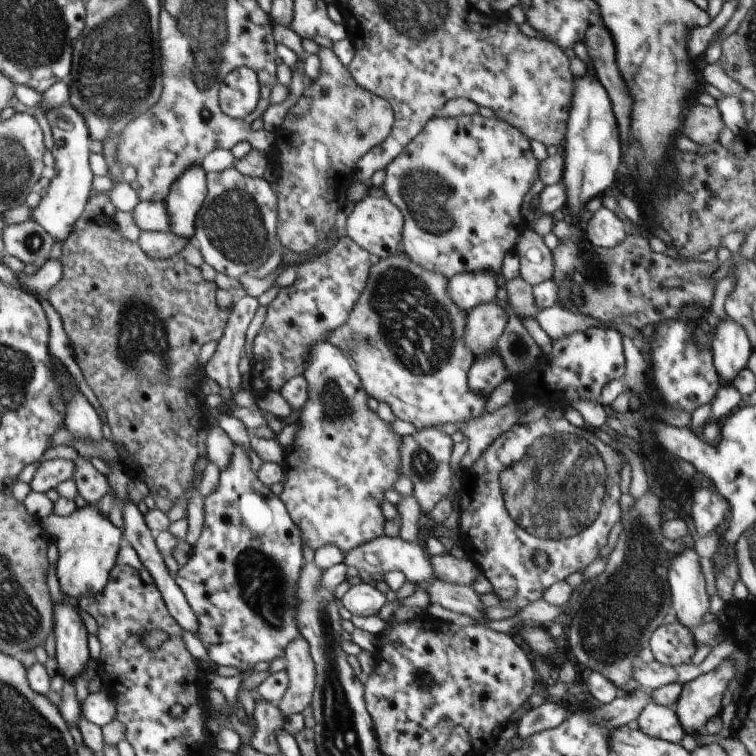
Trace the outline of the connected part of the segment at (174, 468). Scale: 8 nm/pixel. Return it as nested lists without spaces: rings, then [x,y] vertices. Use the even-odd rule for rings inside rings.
[[[97,216],[94,218],[95,222],[92,222],[88,228],[78,229],[70,235],[70,238],[62,243],[62,255],[60,256],[60,264],[62,264],[62,278],[60,282],[50,290],[46,292],[46,300],[49,300],[50,304],[61,315],[63,328],[69,338],[70,345],[73,347],[73,358],[76,364],[82,371],[82,376],[85,376],[86,384],[90,386],[92,392],[98,398],[103,410],[107,414],[107,422],[111,428],[111,440],[116,444],[122,446],[132,458],[134,462],[134,468],[138,468],[137,471],[143,475],[144,482],[147,484],[151,491],[151,496],[154,499],[155,505],[162,512],[167,513],[174,502],[178,498],[182,498],[190,488],[194,485],[194,466],[196,466],[196,460],[198,460],[198,431],[204,427],[207,418],[203,418],[200,415],[199,409],[195,403],[195,399],[192,394],[198,390],[198,386],[202,385],[202,379],[204,378],[204,366],[198,362],[198,352],[202,350],[202,346],[210,341],[219,341],[224,334],[224,328],[228,324],[228,316],[232,314],[230,310],[232,308],[218,308],[216,304],[216,290],[217,285],[214,282],[206,282],[202,278],[202,272],[199,267],[187,264],[177,251],[170,257],[164,260],[154,260],[149,256],[146,256],[145,252],[142,252],[139,242],[130,242],[126,240],[122,233],[117,228],[117,224],[107,216]],[[80,302],[86,304],[86,312],[88,312],[88,306],[92,304],[92,320],[96,320],[96,324],[100,324],[100,330],[104,332],[92,332],[90,340],[88,342],[80,342],[80,324],[66,324],[66,312],[72,314],[70,310],[64,310],[66,306],[68,308],[76,308],[76,316],[80,312]],[[160,490],[166,490],[166,496],[160,494]]]

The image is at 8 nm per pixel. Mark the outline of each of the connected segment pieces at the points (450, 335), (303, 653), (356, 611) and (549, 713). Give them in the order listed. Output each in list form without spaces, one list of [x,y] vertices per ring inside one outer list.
[[[398,252],[385,259],[380,259],[375,265],[372,265],[369,272],[368,282],[366,288],[362,290],[360,298],[357,303],[354,304],[354,308],[350,311],[346,324],[343,324],[338,330],[330,332],[330,336],[326,338],[326,341],[333,344],[343,351],[354,363],[356,374],[360,377],[362,387],[366,390],[366,394],[370,397],[375,398],[378,402],[387,402],[396,419],[408,421],[416,427],[416,430],[424,430],[428,427],[439,427],[446,422],[462,422],[462,420],[472,420],[472,418],[478,418],[484,414],[486,410],[487,396],[478,396],[469,389],[468,379],[466,371],[472,364],[471,358],[472,352],[466,348],[464,344],[464,328],[466,328],[466,317],[467,313],[462,312],[462,308],[458,308],[458,304],[454,304],[454,300],[448,296],[446,288],[448,288],[449,279],[446,276],[442,276],[440,272],[428,272],[426,268],[414,264],[406,252]]]
[[[300,635],[285,648],[285,668],[289,685],[277,706],[283,716],[292,716],[306,710],[312,702],[316,686],[315,662],[306,639]]]
[[[360,583],[352,585],[340,600],[346,610],[354,616],[372,616],[380,612],[386,603],[384,588]]]
[[[545,702],[539,707],[534,706],[517,722],[517,735],[525,739],[543,730],[556,728],[569,717],[570,713],[567,704]]]

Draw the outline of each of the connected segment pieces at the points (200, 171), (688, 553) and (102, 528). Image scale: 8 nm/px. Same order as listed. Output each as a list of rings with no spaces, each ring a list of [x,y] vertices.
[[[190,166],[174,186],[165,205],[170,217],[170,231],[180,238],[194,242],[196,216],[207,195],[207,178],[203,166]]]
[[[686,548],[672,555],[668,570],[672,599],[672,611],[686,628],[701,624],[710,608],[710,596],[706,590],[700,556],[694,548]]]
[[[90,505],[77,509],[72,516],[50,515],[39,521],[48,537],[55,538],[59,552],[56,575],[63,593],[75,600],[98,596],[106,588],[112,568],[117,565],[123,531],[114,526],[96,506]]]

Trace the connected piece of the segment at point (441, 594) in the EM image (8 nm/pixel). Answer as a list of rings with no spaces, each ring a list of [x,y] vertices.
[[[432,578],[426,582],[414,584],[419,590],[424,590],[430,597],[430,604],[438,604],[442,608],[447,608],[452,612],[466,614],[470,618],[482,618],[484,616],[484,604],[480,600],[480,595],[472,586],[462,586],[462,584],[452,584]]]

